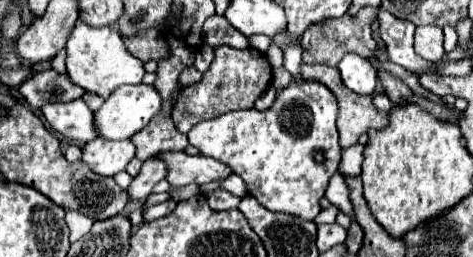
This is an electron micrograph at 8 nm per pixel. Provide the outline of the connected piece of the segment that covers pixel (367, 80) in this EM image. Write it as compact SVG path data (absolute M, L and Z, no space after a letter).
M357 53L345 55L337 69L341 73L341 81L351 91L355 91L359 95L371 95L375 91L377 71L373 69L373 65L367 59L357 57Z

